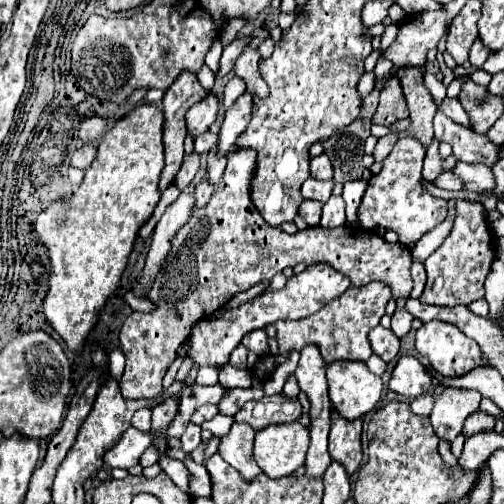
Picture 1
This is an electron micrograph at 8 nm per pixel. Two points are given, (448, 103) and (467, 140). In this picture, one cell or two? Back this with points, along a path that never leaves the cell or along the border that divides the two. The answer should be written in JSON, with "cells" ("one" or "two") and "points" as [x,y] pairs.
{"cells":"two","points":[[438,111],[441,111],[442,114],[451,118],[454,122],[470,127]]}

